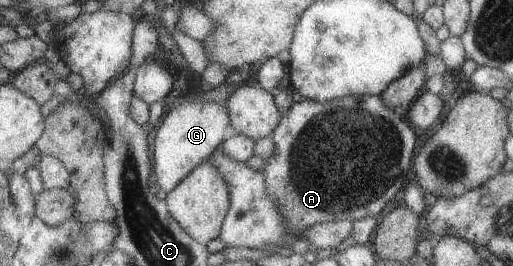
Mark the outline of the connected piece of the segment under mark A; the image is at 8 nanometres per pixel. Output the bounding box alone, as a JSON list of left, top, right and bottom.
[262,95,417,234]

